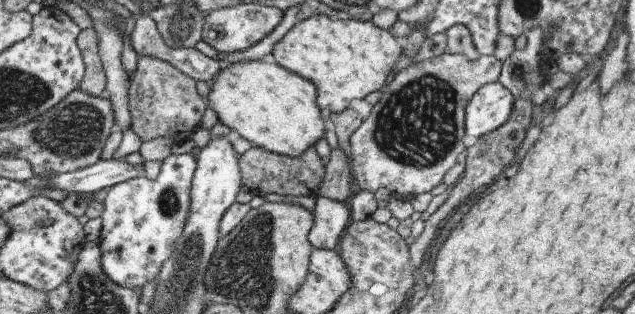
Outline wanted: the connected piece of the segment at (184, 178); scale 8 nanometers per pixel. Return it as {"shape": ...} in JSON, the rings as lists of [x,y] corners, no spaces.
{"shape":[[[171,153],[161,160],[162,167],[156,180],[148,180],[146,177],[133,178],[112,186],[107,191],[104,199],[104,211],[101,214],[102,228],[97,239],[100,246],[100,264],[104,270],[104,276],[112,280],[114,284],[120,284],[122,288],[142,288],[150,280],[154,281],[160,276],[162,266],[174,252],[176,242],[182,236],[182,230],[188,220],[190,212],[190,200],[192,190],[192,178],[196,170],[196,154],[185,153],[176,155]]]}

